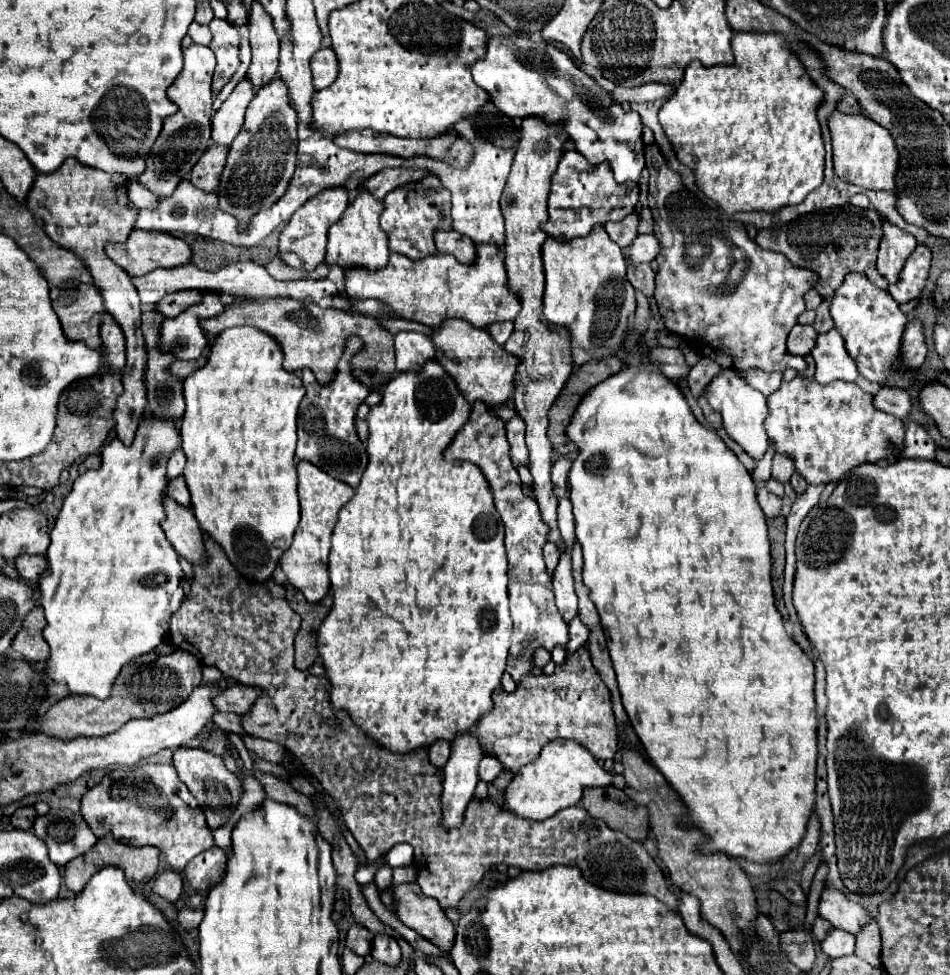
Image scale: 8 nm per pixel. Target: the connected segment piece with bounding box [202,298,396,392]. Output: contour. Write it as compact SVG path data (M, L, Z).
M284 298L284 300L234 300L226 306L226 310L216 316L216 318L208 318L202 322L202 328L206 330L208 336L218 336L222 330L232 328L232 326L254 326L270 336L276 338L276 342L282 346L284 350L284 370L296 374L302 368L310 368L316 376L316 380L320 384L330 384L338 372L338 362L344 354L344 346L348 342L348 338L358 336L362 340L362 350L356 352L352 356L352 376L356 380L360 380L368 390L372 392L380 392L382 384L390 382L390 378L394 378L396 374L396 364L394 364L394 336L376 320L376 318L368 318L362 314L352 314L352 312L344 312L344 310L336 310L336 308L322 308L314 302L302 302L302 300L292 300L292 298Z

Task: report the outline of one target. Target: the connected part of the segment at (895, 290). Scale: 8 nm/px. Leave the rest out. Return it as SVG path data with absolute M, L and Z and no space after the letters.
M918 244L916 250L908 256L908 260L900 272L900 280L898 280L900 284L888 286L888 292L900 304L922 294L922 290L926 288L926 282L928 282L928 274L930 274L930 260L932 260L932 254L924 244Z

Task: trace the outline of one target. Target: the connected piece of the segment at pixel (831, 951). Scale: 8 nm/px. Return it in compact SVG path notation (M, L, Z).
M832 928L830 934L826 936L826 940L820 944L822 950L830 956L830 958L838 958L838 956L846 956L854 952L854 934Z

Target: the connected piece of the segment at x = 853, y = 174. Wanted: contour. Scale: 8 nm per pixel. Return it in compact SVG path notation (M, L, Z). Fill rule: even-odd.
M836 112L830 122L832 146L834 146L834 172L846 182L854 182L868 190L896 192L896 174L900 168L900 154L886 128L866 116L852 116Z

